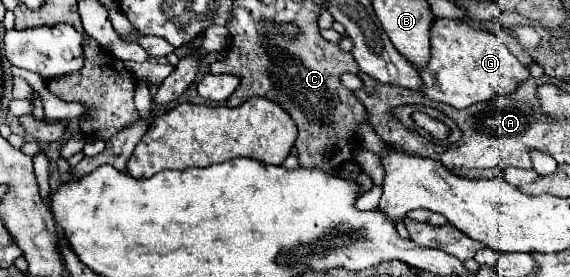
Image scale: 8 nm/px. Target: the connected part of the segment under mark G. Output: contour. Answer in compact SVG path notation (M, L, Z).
M436 18L430 34L430 64L420 72L424 80L424 96L454 108L468 108L494 96L510 94L518 84L530 78L528 68L492 34L470 28L464 22Z

